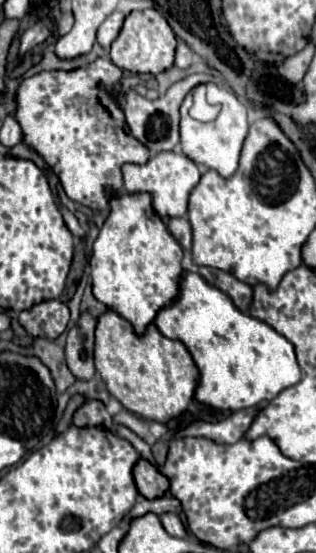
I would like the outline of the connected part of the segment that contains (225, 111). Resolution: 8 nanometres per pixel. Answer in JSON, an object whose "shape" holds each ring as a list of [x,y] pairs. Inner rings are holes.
{"shape":[[[223,90],[221,94],[221,112],[213,122],[199,122],[189,116],[189,108],[193,104],[193,94],[189,94],[181,104],[181,148],[183,154],[189,156],[195,164],[203,164],[207,168],[217,170],[223,178],[229,178],[235,174],[239,164],[239,152],[243,146],[243,140],[247,136],[247,108],[243,102],[237,100],[237,96],[229,90]]]}

